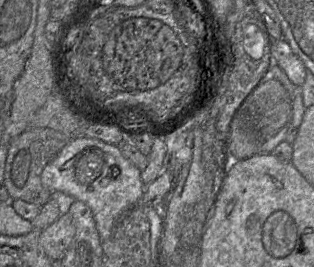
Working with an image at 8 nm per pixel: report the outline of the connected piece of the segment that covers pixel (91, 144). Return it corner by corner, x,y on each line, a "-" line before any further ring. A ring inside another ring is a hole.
76,136
44,168
41,181
51,192
62,191
87,204
102,241
108,239
113,226
124,212
139,206
146,187
141,174
142,171
123,156
119,146
96,138

